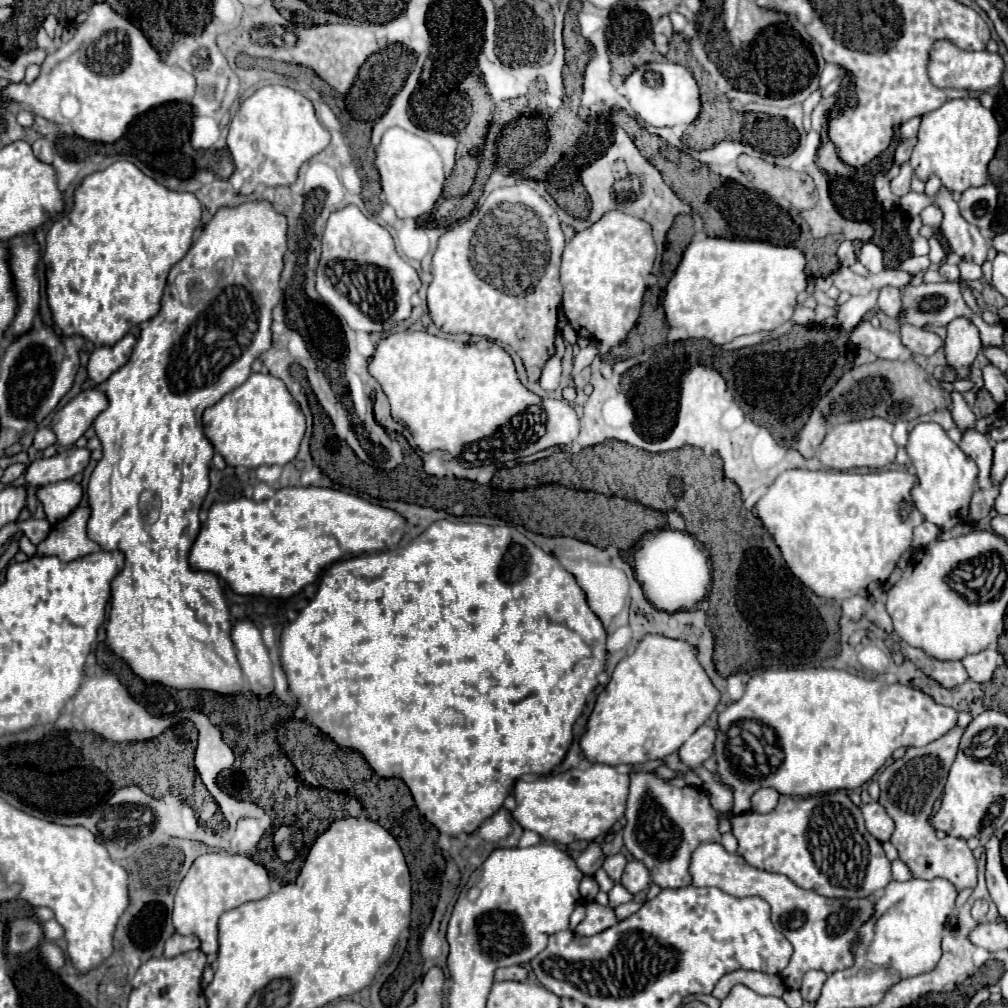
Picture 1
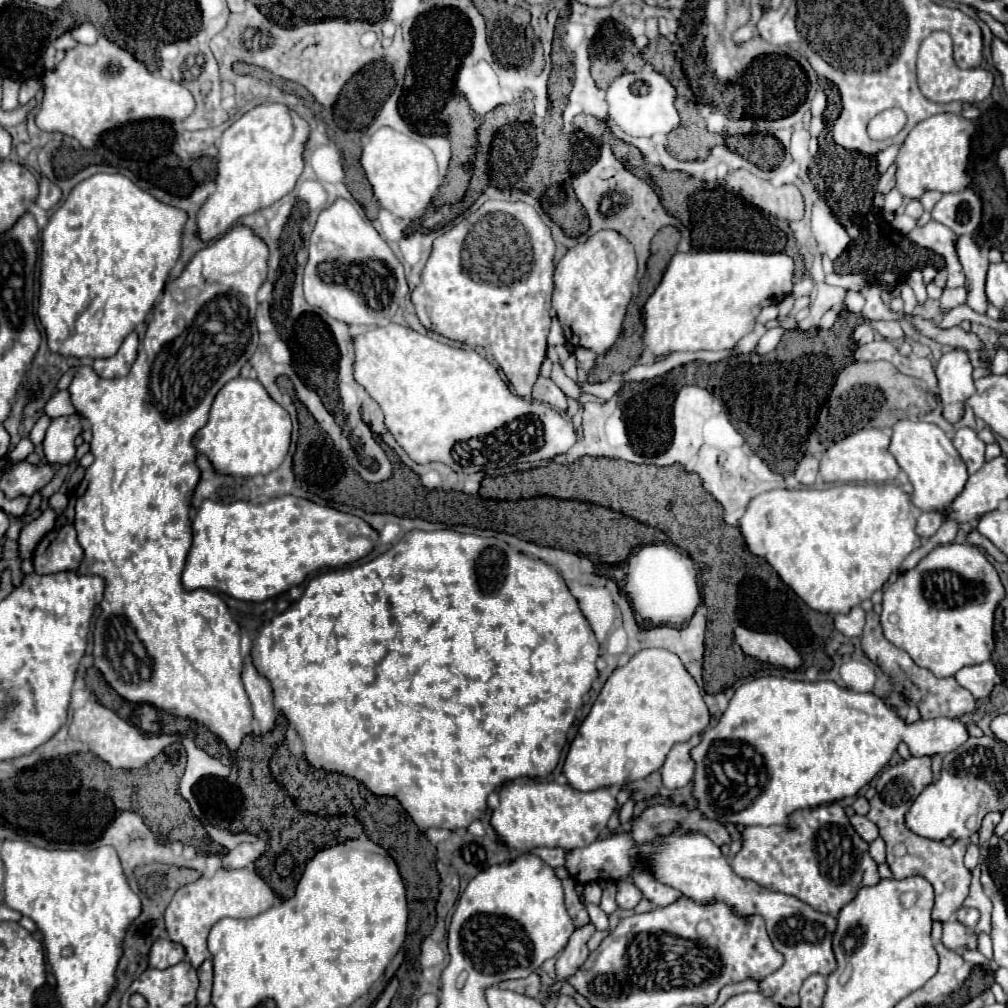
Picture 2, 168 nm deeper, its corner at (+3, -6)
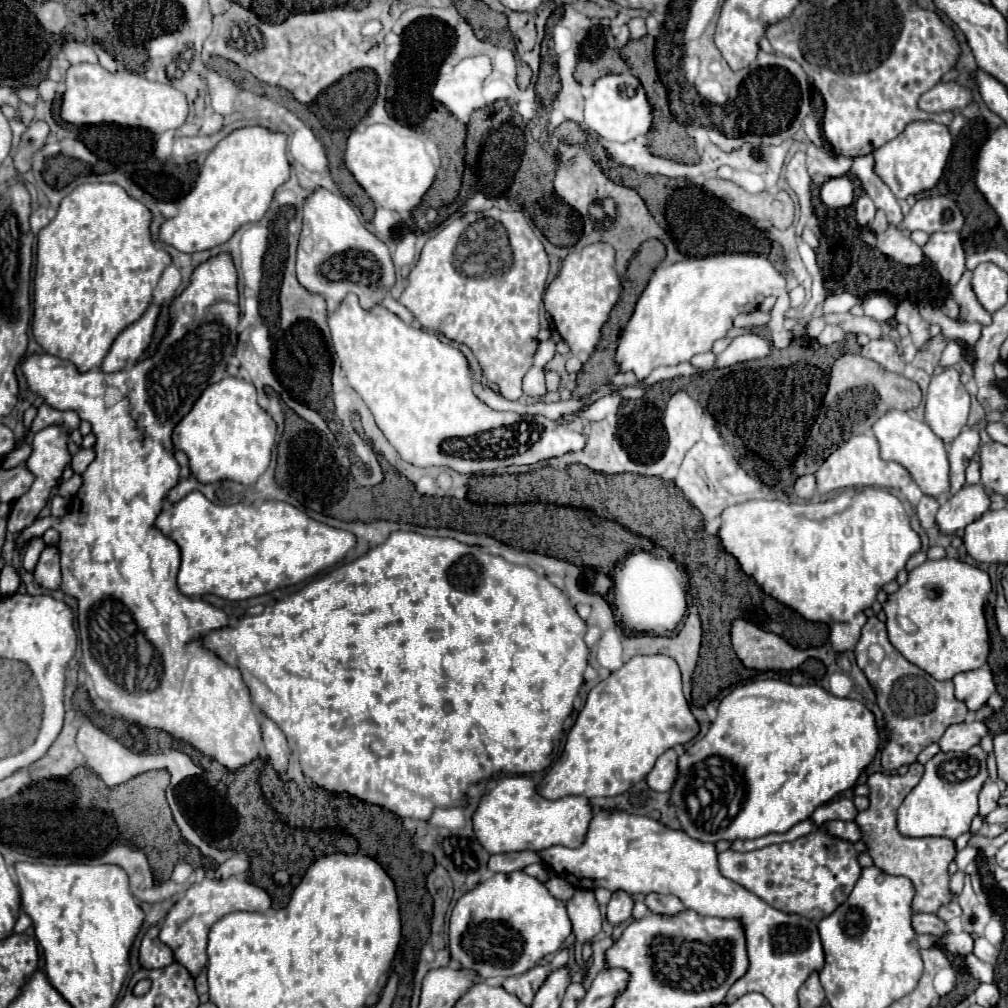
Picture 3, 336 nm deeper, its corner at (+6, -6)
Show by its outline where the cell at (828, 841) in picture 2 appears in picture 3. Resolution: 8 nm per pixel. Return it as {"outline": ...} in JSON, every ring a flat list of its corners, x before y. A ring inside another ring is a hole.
{"outline":[[814,830,794,842,766,846,752,852,726,850,718,854,720,872,744,886,776,910,788,914,802,914,814,922,830,916,850,894,854,882,860,878,860,864,850,842,840,840,826,830]]}

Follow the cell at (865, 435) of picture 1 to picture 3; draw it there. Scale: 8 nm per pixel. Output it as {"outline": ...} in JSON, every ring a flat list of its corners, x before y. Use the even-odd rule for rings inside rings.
{"outline":[[872,434,852,436,844,442,836,452,832,452,824,464,816,472,816,486,820,494,828,494,844,488,860,488,860,486,876,486,876,488,904,488,912,478,908,470,896,462,884,462,878,456,878,440]]}

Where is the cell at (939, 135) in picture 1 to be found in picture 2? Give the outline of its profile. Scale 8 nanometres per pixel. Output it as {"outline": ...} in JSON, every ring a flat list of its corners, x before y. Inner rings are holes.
{"outline":[[935,114,919,122,905,138,897,154,897,190,905,198,921,198,929,190,957,192,969,188,971,140,977,134,975,122,961,114]]}

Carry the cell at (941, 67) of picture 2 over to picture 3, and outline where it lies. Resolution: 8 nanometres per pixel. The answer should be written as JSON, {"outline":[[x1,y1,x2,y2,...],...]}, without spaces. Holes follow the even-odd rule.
{"outline":[[944,82,924,92,918,100,918,108,924,112,962,110,966,104,970,104,970,100,972,100,972,94,968,88,958,86,956,82]]}

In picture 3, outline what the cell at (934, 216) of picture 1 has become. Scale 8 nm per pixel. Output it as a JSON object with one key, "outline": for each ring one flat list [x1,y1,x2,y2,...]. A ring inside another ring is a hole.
{"outline":[[936,232,930,236,928,244,924,246,926,256,936,264,942,280,948,286,954,286,964,274,964,250,960,244,958,234,950,232]]}

